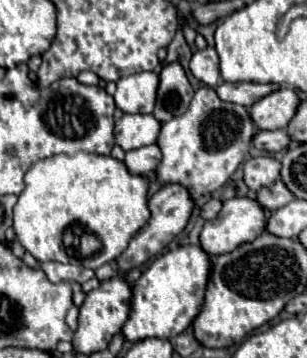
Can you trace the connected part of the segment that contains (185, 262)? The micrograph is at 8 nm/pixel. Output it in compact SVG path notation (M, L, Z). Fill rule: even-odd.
M179 246L153 260L153 264L141 274L133 286L131 314L123 326L123 336L129 342L139 342L143 338L173 338L191 326L199 308L203 306L203 296L207 290L211 272L211 262L207 252L199 246Z

